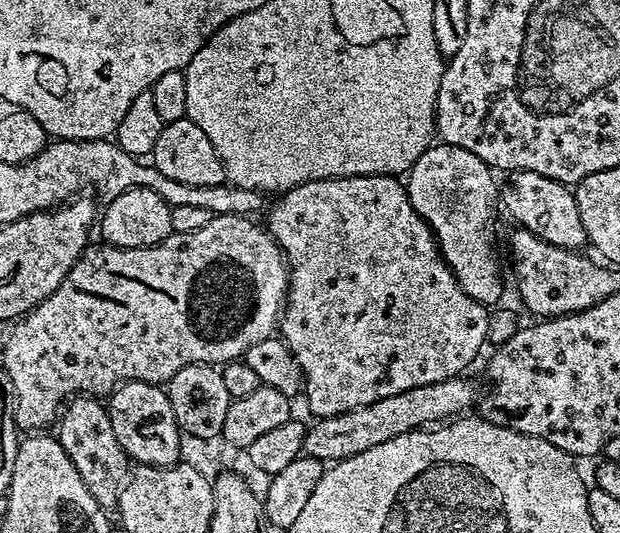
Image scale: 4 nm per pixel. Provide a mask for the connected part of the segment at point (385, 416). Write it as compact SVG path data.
M459 377L440 381L436 385L417 387L398 393L396 397L386 397L371 407L361 407L332 419L318 419L315 427L311 426L306 432L303 452L313 459L321 459L323 464L333 465L343 459L356 457L368 449L376 449L376 445L384 445L384 441L392 441L409 431L421 431L431 425L465 416L469 412L466 410L474 402L475 406L480 399L477 385L466 378Z

